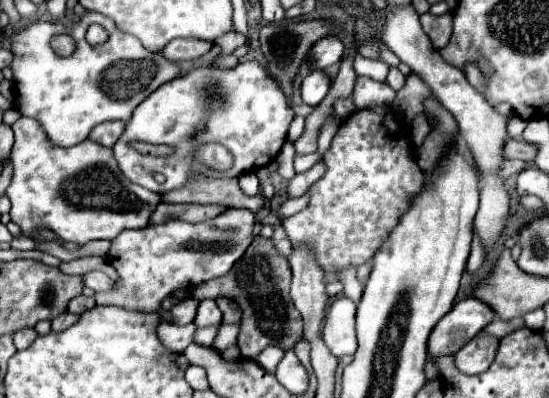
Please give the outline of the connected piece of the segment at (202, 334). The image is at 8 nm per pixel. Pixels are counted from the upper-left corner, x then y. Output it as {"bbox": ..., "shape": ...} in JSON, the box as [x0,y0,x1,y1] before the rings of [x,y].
{"bbox":[193,322,223,346],"shape":[[[219,322],[219,324],[215,324],[215,326],[199,328],[199,330],[197,330],[197,334],[195,334],[195,340],[193,340],[193,342],[201,344],[201,346],[211,346],[211,344],[213,344],[213,340],[217,338],[217,332],[219,332],[221,324],[223,324],[223,322]]]}

